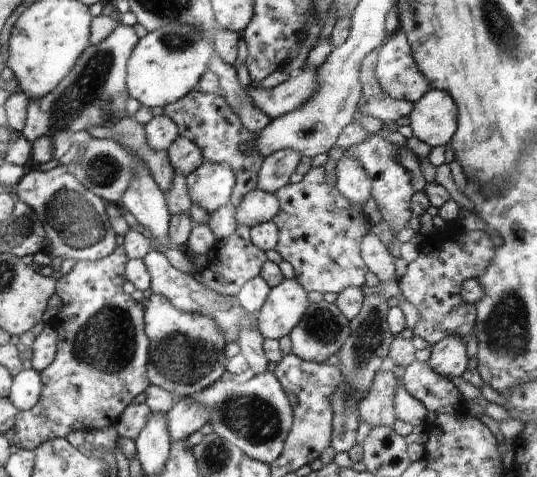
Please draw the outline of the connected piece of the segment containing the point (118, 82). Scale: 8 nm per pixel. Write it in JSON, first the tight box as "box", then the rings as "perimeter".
{"box":[22,22,140,160],"perimeter":[[[118,22],[114,31],[99,44],[92,45],[82,52],[76,66],[51,91],[42,97],[30,97],[27,107],[27,118],[22,128],[22,135],[30,144],[47,137],[53,143],[53,159],[63,160],[64,154],[73,149],[70,134],[88,131],[91,127],[102,126],[104,110],[102,106],[110,106],[114,112],[124,110],[126,102],[127,61],[140,42],[131,26],[122,26]]]}

